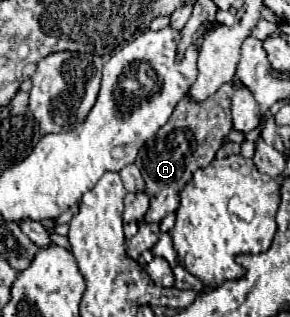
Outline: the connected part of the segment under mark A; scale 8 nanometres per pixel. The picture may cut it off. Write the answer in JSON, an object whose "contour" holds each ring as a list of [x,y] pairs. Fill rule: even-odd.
{"contour":[[[223,84],[205,102],[195,104],[195,102],[183,98],[175,106],[175,112],[171,114],[167,124],[141,148],[135,164],[139,166],[139,170],[143,174],[145,192],[149,194],[149,200],[151,200],[151,206],[147,210],[147,214],[141,218],[141,222],[149,222],[149,224],[161,222],[167,214],[175,212],[179,206],[179,192],[191,180],[193,172],[197,168],[205,168],[207,164],[213,162],[223,140],[233,130],[231,96],[233,96],[233,86]]]}

